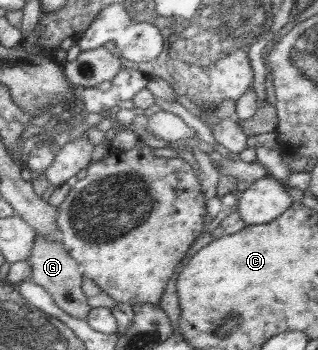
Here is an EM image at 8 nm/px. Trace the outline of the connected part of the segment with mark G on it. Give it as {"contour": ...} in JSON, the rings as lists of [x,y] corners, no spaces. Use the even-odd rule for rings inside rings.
{"contour":[[[35,232],[34,244],[30,250],[28,259],[31,265],[31,275],[28,280],[46,289],[52,296],[54,303],[72,318],[85,320],[91,306],[87,303],[86,295],[82,290],[83,268],[81,265],[64,249],[61,241],[39,236]]]}

